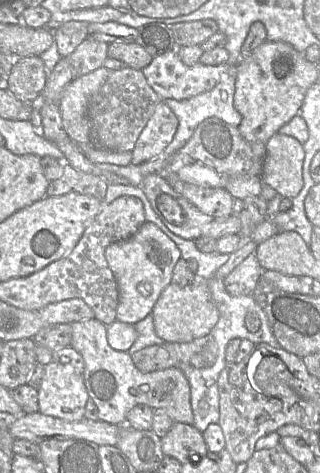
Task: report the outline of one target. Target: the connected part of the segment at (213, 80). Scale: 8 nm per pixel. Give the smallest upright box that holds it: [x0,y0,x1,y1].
[143,51,230,100]

